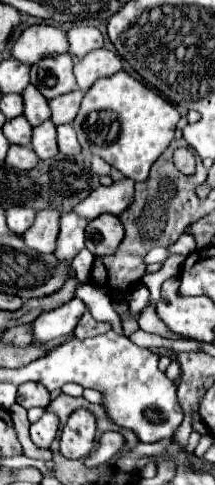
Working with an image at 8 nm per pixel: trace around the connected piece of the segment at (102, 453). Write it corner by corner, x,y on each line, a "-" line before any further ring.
103,433
101,441
97,445
97,451
93,451
93,455
87,457
87,465
101,465
105,461
109,461
111,457
115,457
123,447
123,437
119,433

